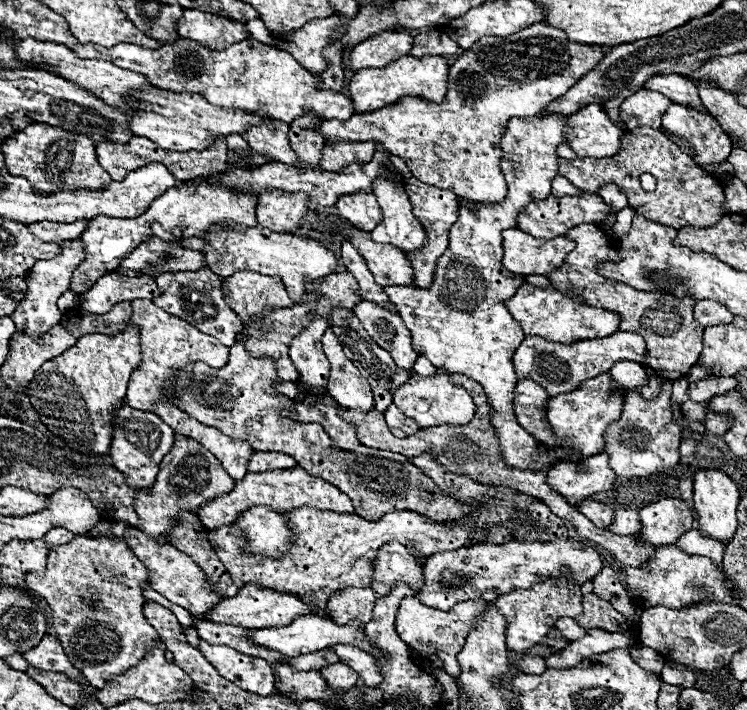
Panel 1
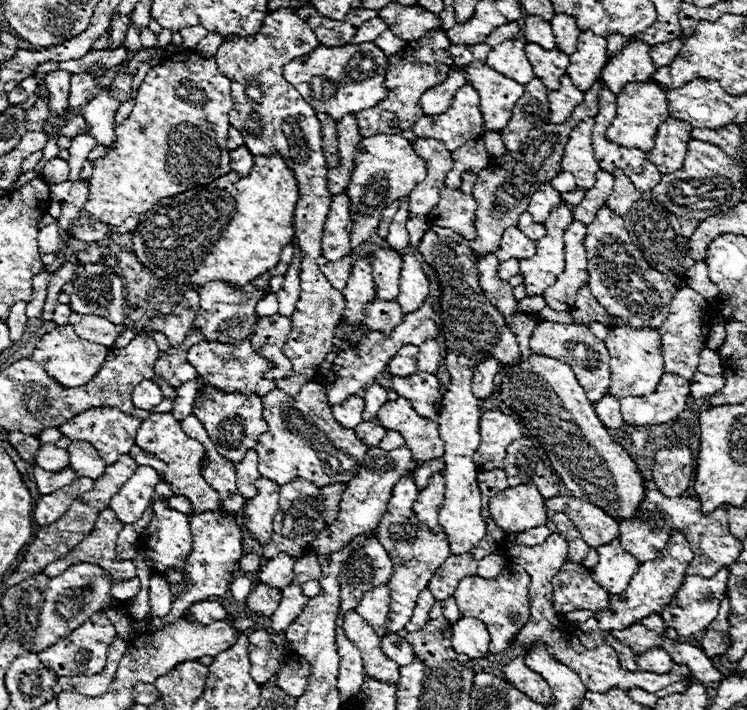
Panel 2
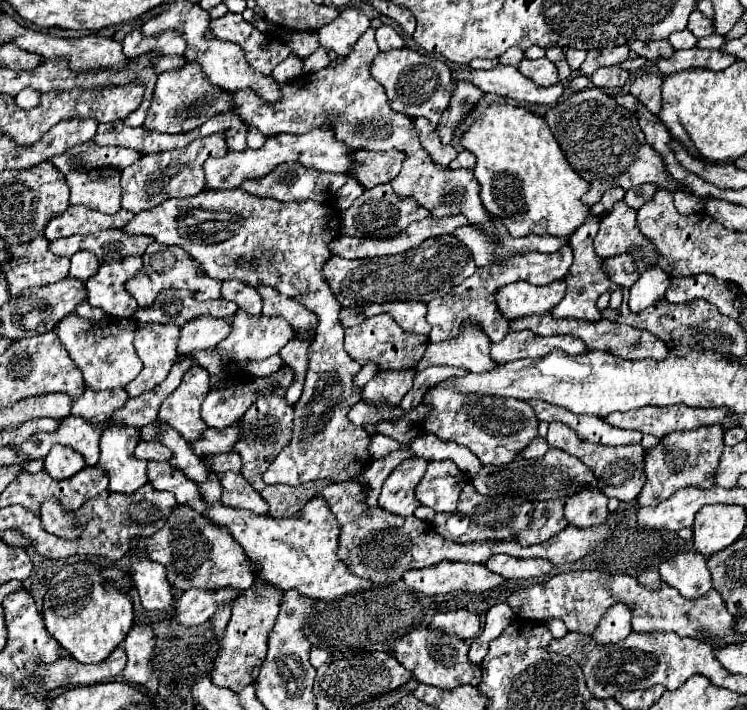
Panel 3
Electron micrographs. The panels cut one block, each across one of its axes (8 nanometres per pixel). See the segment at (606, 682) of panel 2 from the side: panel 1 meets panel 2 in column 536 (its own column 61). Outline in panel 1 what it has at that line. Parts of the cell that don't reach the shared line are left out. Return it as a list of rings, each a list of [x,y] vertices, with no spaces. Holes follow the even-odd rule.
[[[76,536],[72,542],[62,546],[52,546],[48,554],[48,566],[44,572],[28,572],[26,586],[34,590],[38,596],[42,596],[50,608],[52,608],[52,620],[56,634],[64,646],[66,656],[70,662],[86,676],[86,680],[94,688],[104,688],[108,680],[114,676],[126,672],[134,664],[138,664],[144,654],[152,648],[152,642],[160,642],[158,632],[146,622],[142,608],[144,608],[144,596],[140,590],[140,584],[148,582],[148,570],[144,564],[126,548],[124,540],[112,540],[112,538],[88,538],[88,536]],[[86,600],[98,600],[102,608],[94,612],[94,608],[86,608]]]

